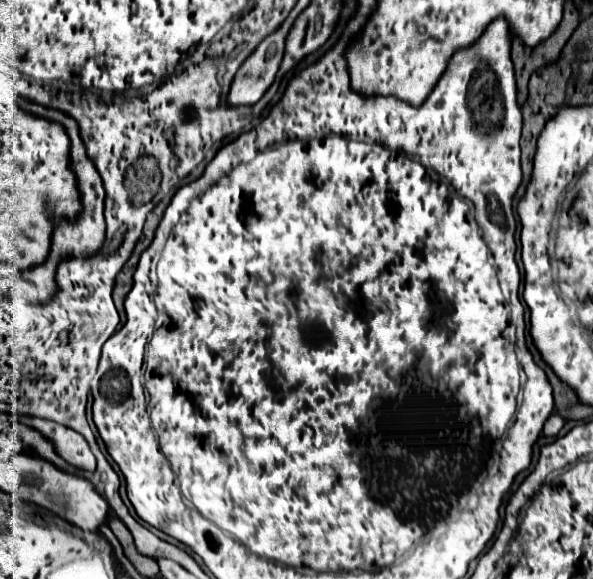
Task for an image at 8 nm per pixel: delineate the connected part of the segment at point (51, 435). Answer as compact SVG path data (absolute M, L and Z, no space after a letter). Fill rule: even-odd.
M20 416L18 418L22 424L38 430L52 446L54 452L64 458L68 464L80 468L80 470L88 470L94 472L96 470L96 458L88 448L88 442L74 430L50 422L50 420L42 420L42 418L30 418L30 416Z

